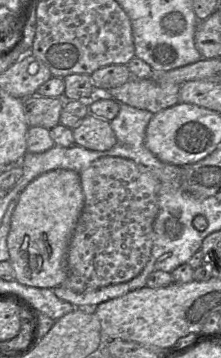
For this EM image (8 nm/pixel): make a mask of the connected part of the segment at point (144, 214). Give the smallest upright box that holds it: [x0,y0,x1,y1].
[61,156,161,293]

